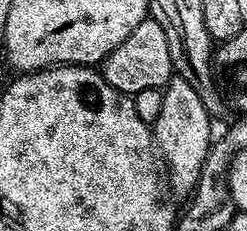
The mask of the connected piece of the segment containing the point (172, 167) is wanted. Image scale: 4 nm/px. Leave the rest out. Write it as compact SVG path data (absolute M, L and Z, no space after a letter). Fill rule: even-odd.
M173 75L164 86L162 96L164 98L160 101L160 110L156 113L156 125L154 121L154 140L159 156L166 166L166 181L171 192L188 195L196 188L202 163L214 140L213 118L202 103L198 91L194 91L194 87L186 83L186 79Z

